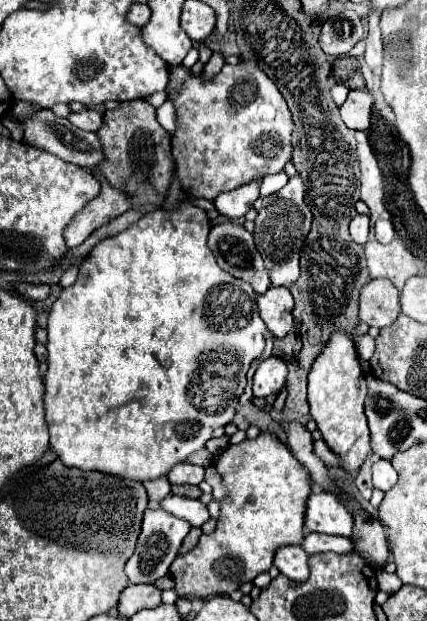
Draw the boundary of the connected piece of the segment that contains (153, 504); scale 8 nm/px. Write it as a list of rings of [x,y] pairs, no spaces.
[[[163,476],[163,478],[157,478],[157,480],[149,480],[149,482],[145,482],[143,486],[145,486],[147,494],[149,494],[149,508],[157,508],[159,502],[161,502],[167,494],[171,494],[171,484],[167,482],[165,476]]]

